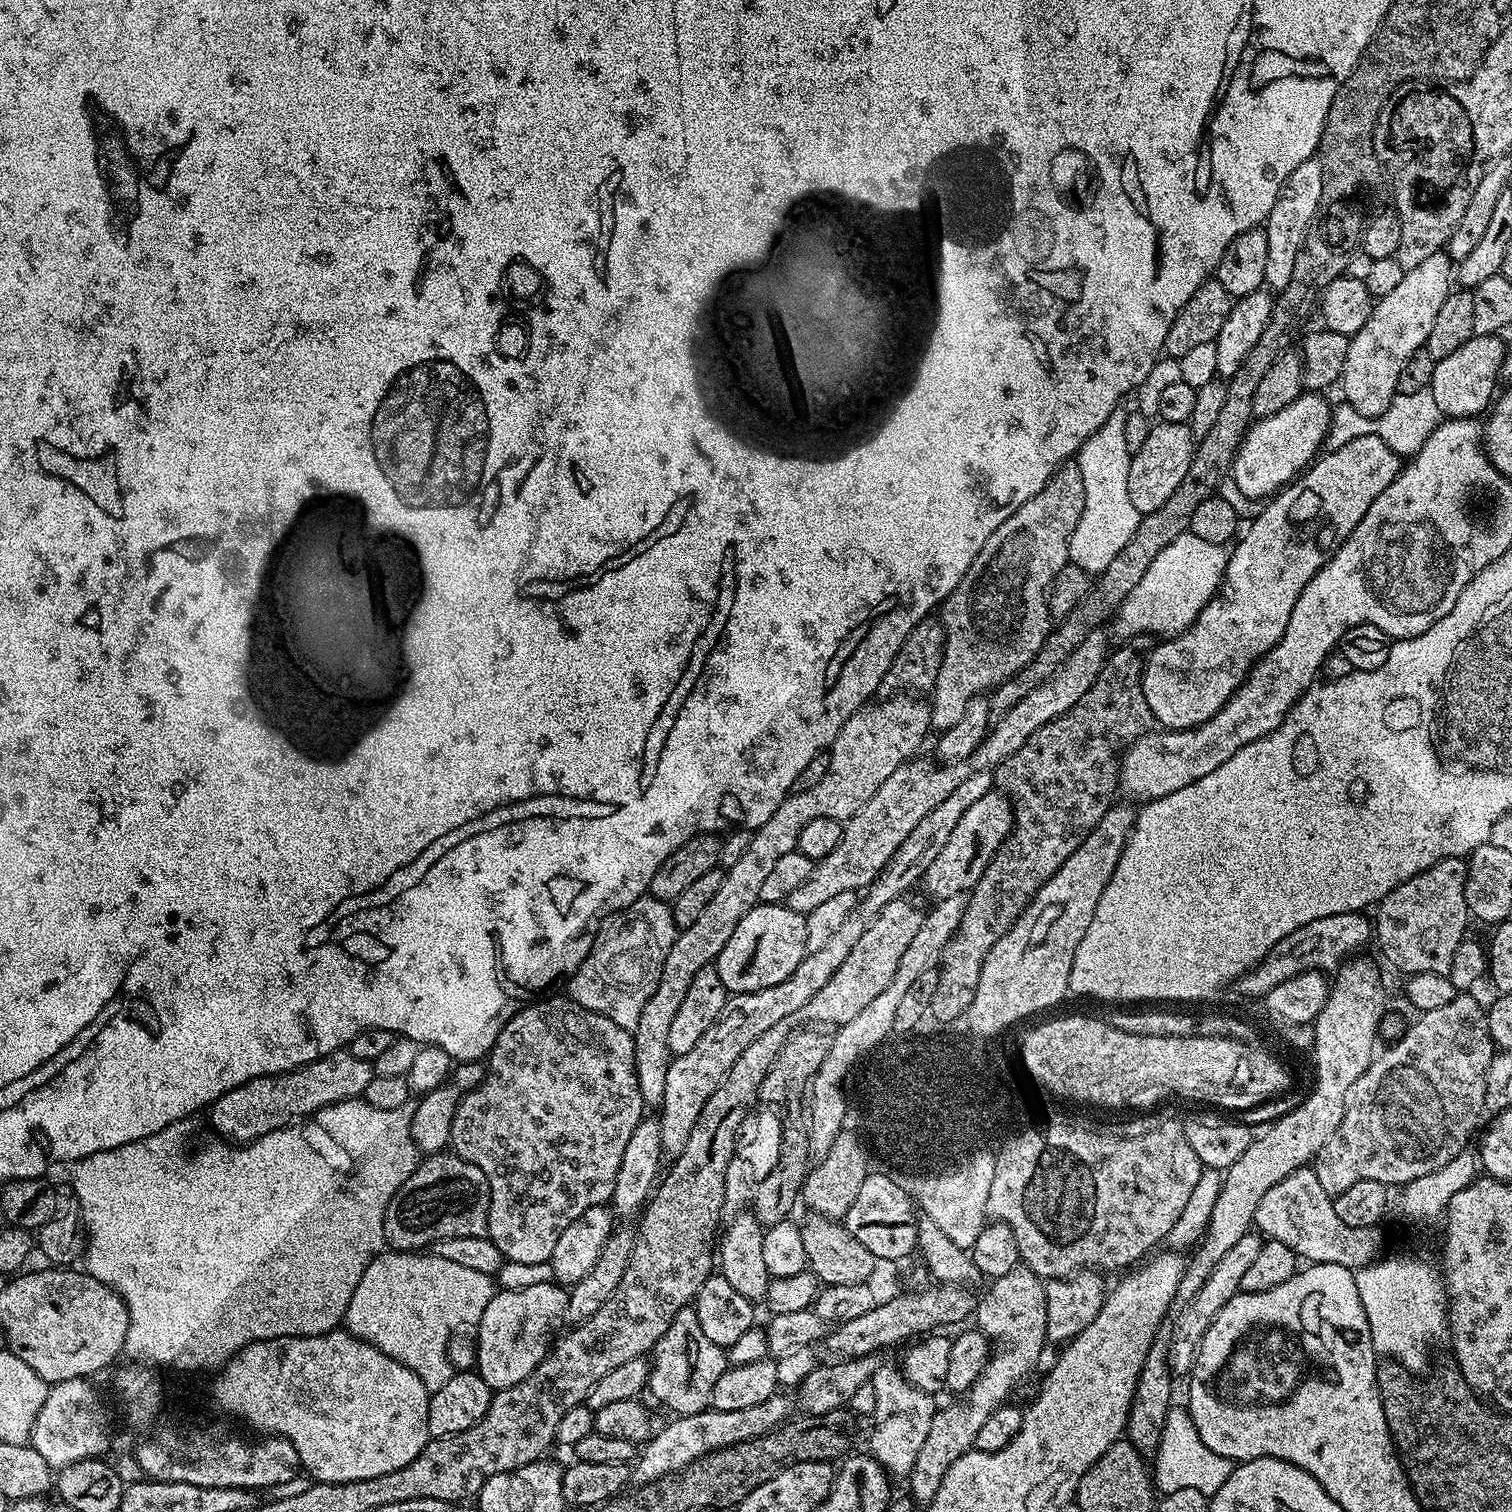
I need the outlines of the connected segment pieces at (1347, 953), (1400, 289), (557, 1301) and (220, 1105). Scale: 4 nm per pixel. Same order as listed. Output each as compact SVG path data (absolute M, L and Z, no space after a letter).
M1347 912L1346 914L1330 914L1330 918L1314 918L1314 922L1306 922L1294 934L1286 934L1278 946L1268 951L1265 960L1261 960L1254 968L1235 981L1237 988L1244 996L1257 996L1263 998L1274 990L1274 986L1282 986L1290 978L1303 972L1335 973L1336 969L1346 960L1353 959L1357 954L1363 953L1364 948L1374 940L1374 924L1367 920L1364 912Z
M1447 251L1435 252L1420 265L1414 266L1414 270L1405 272L1402 283L1390 290L1390 294L1379 297L1373 303L1366 326L1349 339L1342 377L1343 399L1354 406L1358 414L1377 416L1390 406L1392 399L1398 395L1398 377L1402 375L1406 362L1410 362L1415 352L1427 345L1434 317L1453 290L1454 262Z
M553 1282L526 1286L526 1290L500 1290L490 1298L485 1313L482 1314L478 1327L474 1332L476 1342L475 1371L494 1390L514 1386L514 1382L522 1382L548 1355L558 1333L560 1324L565 1323L564 1311L568 1305L568 1292L561 1285Z
M341 1050L289 1072L259 1076L212 1103L212 1128L221 1132L225 1141L244 1146L268 1132L288 1127L297 1118L307 1118L326 1106L363 1097L373 1075L371 1060L354 1058L354 1054Z

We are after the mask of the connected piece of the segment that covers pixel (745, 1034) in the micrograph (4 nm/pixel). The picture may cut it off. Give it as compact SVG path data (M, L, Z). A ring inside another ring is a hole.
M989 769L972 772L970 778L957 787L950 797L940 802L914 830L910 830L910 838L898 846L898 850L890 858L890 862L874 878L874 882L868 885L866 891L857 899L854 910L846 922L842 922L842 927L835 932L834 938L822 946L822 950L809 952L804 960L786 978L786 982L778 982L778 986L770 986L766 990L754 990L753 992L737 992L729 995L728 1001L724 1004L724 1009L719 1018L698 1038L698 1043L686 1054L675 1057L669 1063L666 1070L666 1088L664 1090L664 1103L659 1105L658 1119L662 1130L662 1152L669 1161L676 1160L686 1150L686 1142L690 1142L690 1133L694 1130L694 1122L698 1122L698 1114L702 1114L702 1106L722 1086L726 1074L730 1074L730 1066L742 1058L742 1050L758 1038L758 1034L766 1034L770 1026L791 1021L791 1016L795 1017L834 978L834 970L846 962L850 950L858 943L858 938L870 930L874 918L882 914L890 902L901 899L905 895L907 888L912 888L921 883L934 858L938 858L938 853L942 851L942 846L950 842L950 833L954 831L954 826L958 826L958 821L965 814L970 806L982 798L993 789L994 776Z

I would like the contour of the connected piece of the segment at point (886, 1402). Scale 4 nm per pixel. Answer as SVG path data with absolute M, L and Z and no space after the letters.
M882 1366L872 1375L872 1433L868 1436L867 1451L877 1460L889 1477L906 1478L914 1466L914 1458L918 1458L918 1450L922 1450L922 1442L926 1442L926 1433L930 1431L930 1422L934 1418L938 1404L934 1402L933 1393L923 1392L914 1387L904 1376L899 1367Z

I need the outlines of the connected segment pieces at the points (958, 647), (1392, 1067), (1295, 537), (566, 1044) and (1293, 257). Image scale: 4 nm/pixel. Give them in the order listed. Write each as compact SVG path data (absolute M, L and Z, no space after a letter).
M1074 462L1061 464L1034 498L1018 506L1018 510L1014 510L1014 514L1010 514L1010 518L1006 518L990 538L986 538L986 546L978 550L978 558L974 558L970 570L966 570L962 582L958 582L955 590L944 599L938 612L938 619L944 626L944 653L942 664L938 666L936 685L930 693L933 729L945 730L954 726L972 698L991 693L1003 680L1009 680L1015 672L1022 670L1038 650L1042 650L1054 627L1054 617L1048 608L1048 592L1058 570L1070 562L1070 534L1074 534L1078 518L1082 518L1085 502L1082 470Z
M1457 994L1442 1010L1421 1012L1415 1018L1413 1024L1411 1021L1405 1027L1404 1035L1384 1053L1381 1051L1366 1074L1350 1086L1342 1126L1338 1126L1334 1138L1316 1155L1314 1167L1318 1182L1322 1182L1322 1190L1330 1197L1350 1190L1354 1182L1369 1180L1403 1186L1426 1174L1434 1174L1434 1170L1442 1170L1446 1162L1458 1158L1458 1154L1473 1143L1472 1135L1477 1135L1485 1119L1486 1074L1498 1051L1492 1042L1485 1005L1480 1005L1472 994Z
M1359 436L1354 438L1354 442L1346 442L1346 446L1338 446L1338 450L1324 452L1287 487L1275 493L1274 498L1269 499L1263 505L1265 508L1253 518L1252 525L1248 529L1245 527L1239 539L1231 545L1228 553L1228 565L1225 566L1224 579L1218 589L1218 595L1201 610L1198 618L1188 626L1187 630L1179 632L1177 636L1161 639L1145 659L1142 690L1146 694L1146 706L1150 706L1153 721L1161 729L1197 728L1204 722L1210 722L1210 718L1214 718L1214 714L1218 714L1222 710L1222 706L1226 706L1229 698L1239 690L1242 681L1248 677L1249 670L1282 638L1282 634L1286 630L1286 622L1290 622L1290 610L1294 610L1294 602L1298 602L1298 594L1302 594L1302 590L1306 590L1306 582L1310 582L1310 578L1314 578L1314 574L1318 574L1318 570L1322 570L1324 563L1340 549L1342 542L1346 542L1346 538L1354 530L1354 526L1358 526L1358 522L1362 522L1366 510L1370 510L1370 502L1374 502L1374 498L1378 498L1378 494L1382 494L1382 490L1386 490L1386 486L1390 486L1390 482L1394 482L1401 467L1402 457L1394 450L1390 450L1390 446L1386 446L1386 442L1382 442L1382 438Z
M563 995L560 996L554 997L553 1000L540 998L529 1003L512 1016L510 1022L506 1022L506 1026L502 1026L491 1052L486 1057L484 1076L479 1086L471 1088L469 1092L461 1096L452 1123L451 1151L462 1159L470 1161L474 1166L478 1166L478 1170L486 1174L486 1182L490 1186L487 1237L492 1240L505 1261L549 1263L554 1254L554 1246L558 1243L558 1237L562 1235L562 1230L566 1230L566 1226L570 1226L574 1218L582 1218L582 1214L586 1214L588 1208L599 1204L607 1205L611 1201L614 1194L614 1178L618 1178L618 1165L621 1164L622 1154L630 1142L630 1134L634 1134L634 1126L638 1126L638 1122L646 1116L644 1112L646 1105L638 1086L633 1033L629 1029L610 1022L610 1018L594 1010L586 1010Z
M1313 158L1302 162L1302 166L1298 166L1290 178L1286 178L1278 202L1274 202L1274 210L1270 210L1263 225L1266 234L1264 283L1269 289L1279 290L1290 282L1290 274L1294 274L1294 262L1298 262L1308 227L1316 220L1318 202L1322 202L1322 166L1319 159Z

